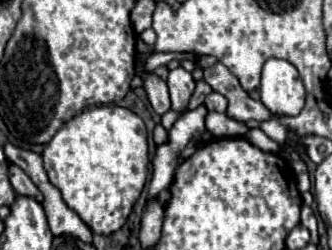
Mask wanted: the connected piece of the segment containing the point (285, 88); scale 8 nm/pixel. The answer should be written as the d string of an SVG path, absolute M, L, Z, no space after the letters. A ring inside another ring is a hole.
M269 59L261 75L261 103L275 115L293 117L305 105L305 87L297 69L285 59Z

